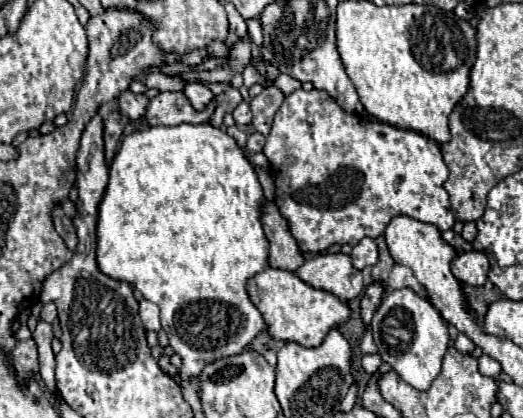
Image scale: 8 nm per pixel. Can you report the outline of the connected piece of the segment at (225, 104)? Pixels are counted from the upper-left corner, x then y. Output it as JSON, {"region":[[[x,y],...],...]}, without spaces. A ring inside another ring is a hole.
{"region":[[[228,88],[228,90],[224,90],[222,94],[218,94],[218,96],[216,96],[216,110],[214,110],[212,118],[210,118],[210,124],[216,126],[216,128],[220,128],[224,116],[226,116],[226,114],[232,114],[234,108],[236,108],[240,102],[242,102],[242,96],[240,96],[240,92],[238,92],[236,88]]]}

